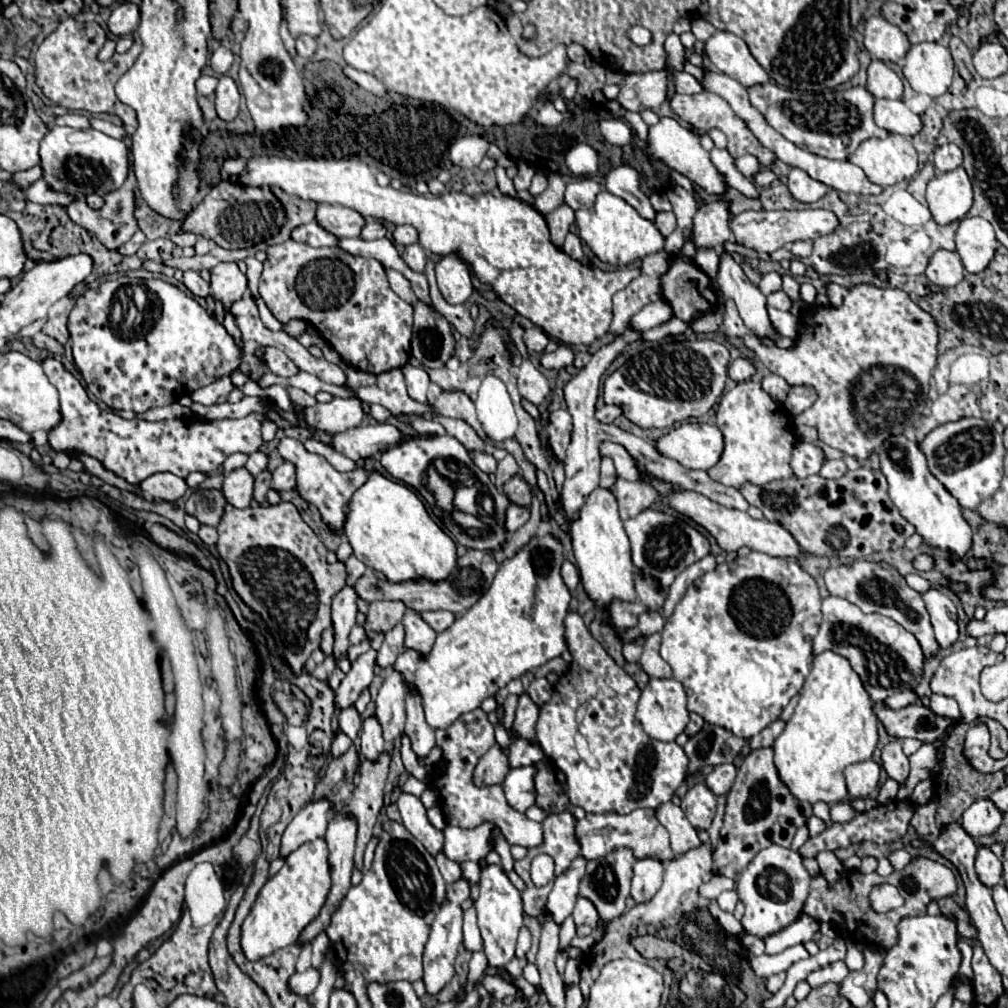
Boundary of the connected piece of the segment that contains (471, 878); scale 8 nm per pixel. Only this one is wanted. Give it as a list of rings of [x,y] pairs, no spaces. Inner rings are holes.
[[[472,861],[463,862],[461,870],[463,870],[461,878],[467,878],[469,884],[477,884],[479,882],[481,868],[478,863]]]

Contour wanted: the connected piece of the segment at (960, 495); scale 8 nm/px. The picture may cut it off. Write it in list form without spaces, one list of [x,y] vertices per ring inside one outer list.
[[[961,418],[957,422],[935,428],[923,442],[931,474],[959,500],[961,508],[977,508],[979,502],[997,492],[1003,478],[1003,442],[991,426],[981,418]]]

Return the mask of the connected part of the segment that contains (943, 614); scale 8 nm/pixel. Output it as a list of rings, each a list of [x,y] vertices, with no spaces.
[[[929,588],[921,596],[923,596],[923,602],[931,616],[931,624],[933,624],[939,646],[941,648],[951,646],[959,636],[957,610],[955,610],[953,600],[947,594],[943,594],[943,590],[939,590],[939,588]]]

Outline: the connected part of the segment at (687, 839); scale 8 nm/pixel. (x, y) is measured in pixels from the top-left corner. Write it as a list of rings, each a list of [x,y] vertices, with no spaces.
[[[665,802],[663,806],[659,806],[655,810],[655,816],[667,828],[667,832],[671,836],[673,854],[683,854],[683,852],[691,850],[693,846],[701,844],[695,828],[689,824],[683,810],[679,806],[675,806],[673,802]]]

